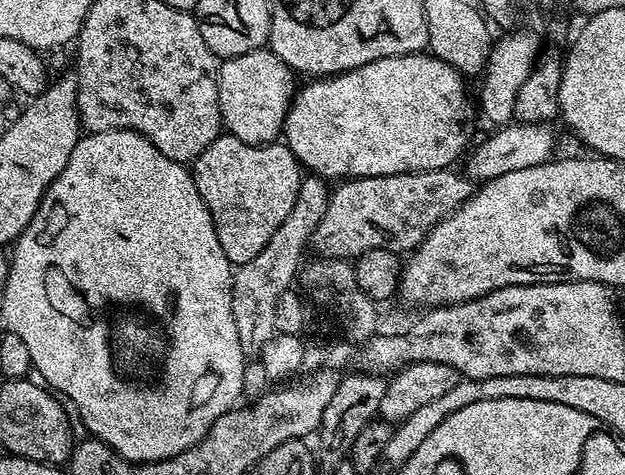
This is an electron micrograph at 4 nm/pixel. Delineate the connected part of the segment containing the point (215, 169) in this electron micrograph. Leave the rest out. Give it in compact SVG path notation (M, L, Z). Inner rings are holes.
M227 132L213 140L210 148L191 163L190 169L198 196L202 196L210 212L214 232L218 232L218 244L222 244L222 252L226 252L236 268L258 256L269 243L290 215L302 181L301 164L283 141L255 146Z

